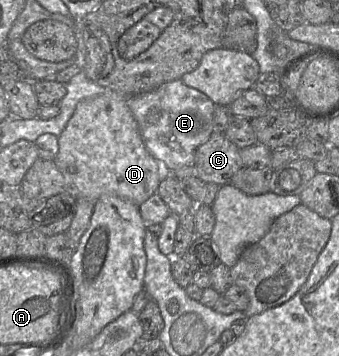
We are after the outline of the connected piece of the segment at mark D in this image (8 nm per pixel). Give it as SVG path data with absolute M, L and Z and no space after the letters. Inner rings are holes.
M106 91L78 102L58 140L59 150L54 160L57 167L71 184L74 195L93 203L103 195L114 195L140 206L158 192L162 179L172 173L165 171L161 163L148 151L138 124L126 104L126 96L113 91Z

